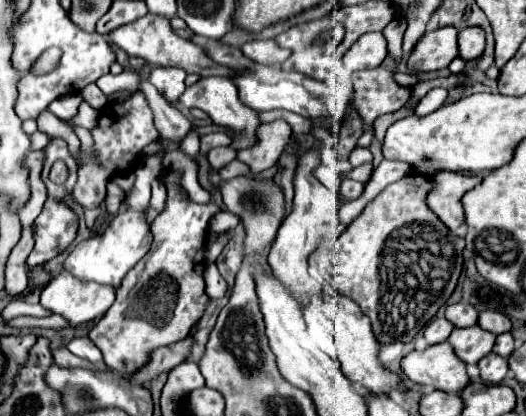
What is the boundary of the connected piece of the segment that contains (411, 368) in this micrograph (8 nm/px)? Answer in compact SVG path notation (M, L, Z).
M445 341L441 345L431 345L425 351L413 351L409 353L403 361L401 361L401 369L403 373L419 385L431 385L435 389L441 389L445 393L461 393L467 383L469 383L469 375L465 371L465 363L455 355L453 347Z

